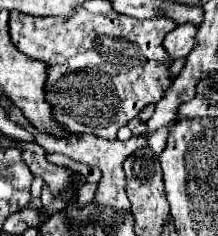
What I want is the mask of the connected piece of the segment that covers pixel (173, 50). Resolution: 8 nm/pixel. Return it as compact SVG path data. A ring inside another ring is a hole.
M181 25L181 27L175 27L171 33L165 35L163 47L173 61L189 55L189 51L195 45L195 33L197 33L195 25Z

